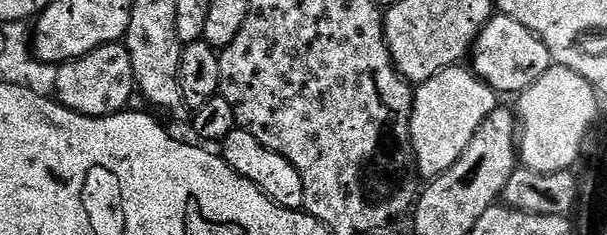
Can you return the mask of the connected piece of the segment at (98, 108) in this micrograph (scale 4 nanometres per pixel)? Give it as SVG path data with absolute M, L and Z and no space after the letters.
M116 42L96 48L83 58L63 62L57 70L58 75L54 78L55 92L53 91L57 101L72 112L89 118L103 118L109 114L123 113L131 105L130 97L135 97L136 94L132 60L125 45Z

